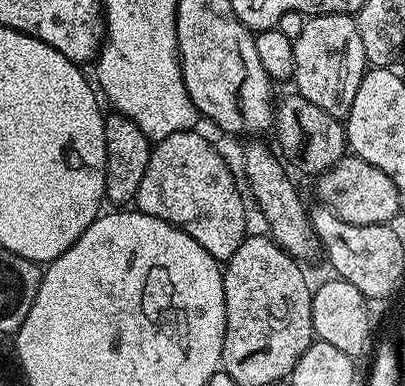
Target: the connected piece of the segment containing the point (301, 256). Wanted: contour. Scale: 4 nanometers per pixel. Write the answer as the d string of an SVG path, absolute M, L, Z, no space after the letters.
M257 142L246 143L249 145L245 148L245 180L249 183L250 192L248 195L251 200L253 195L262 218L269 223L268 235L290 256L306 262L305 260L311 259L319 252L317 235L309 221L307 207L305 208L304 202L301 201L301 196L289 177L290 169L283 163L282 157L276 151L273 153L265 144L253 143Z

